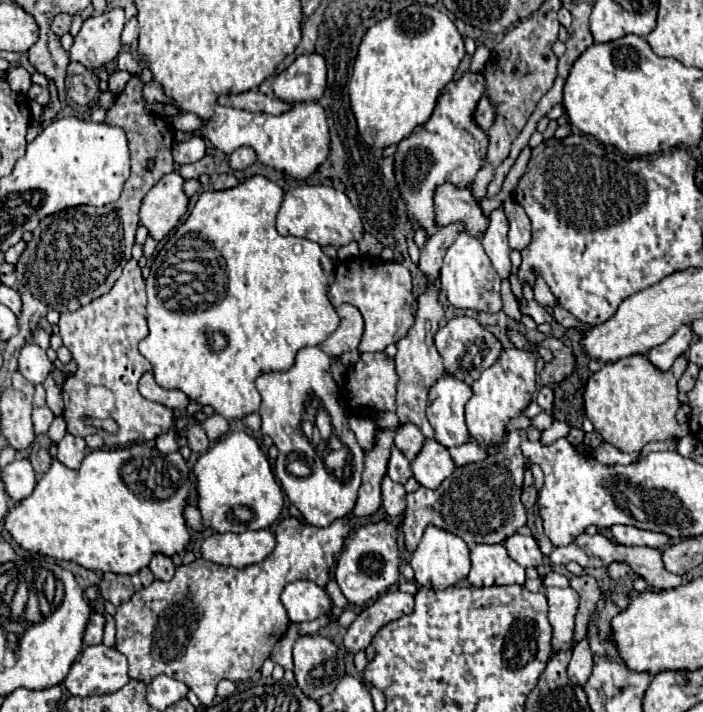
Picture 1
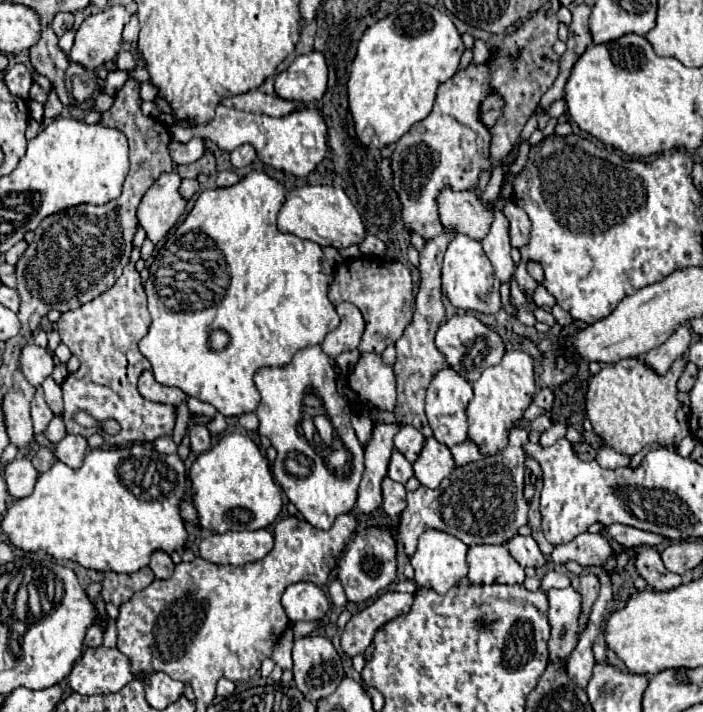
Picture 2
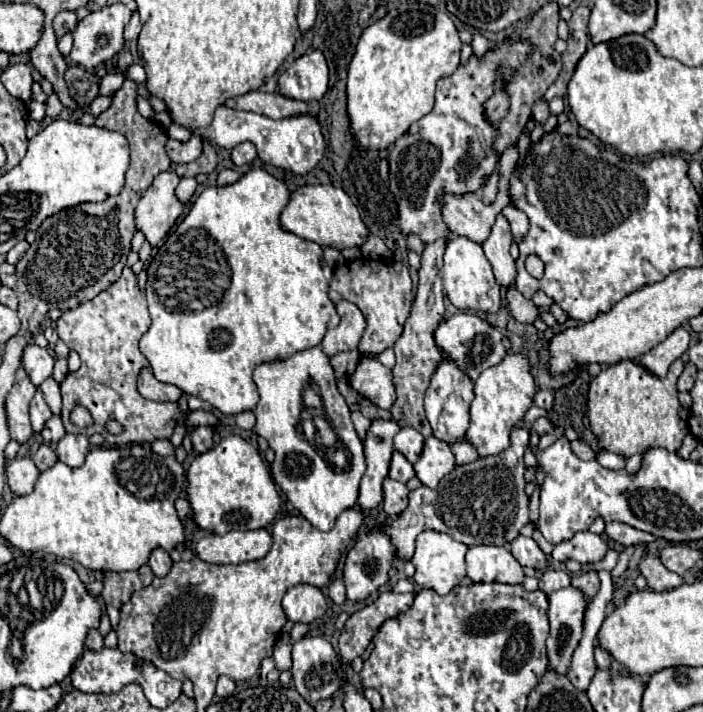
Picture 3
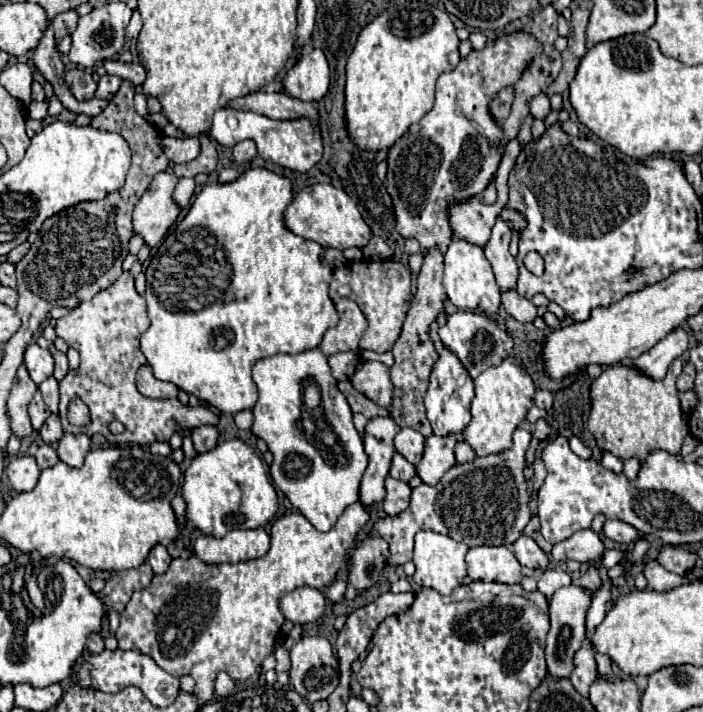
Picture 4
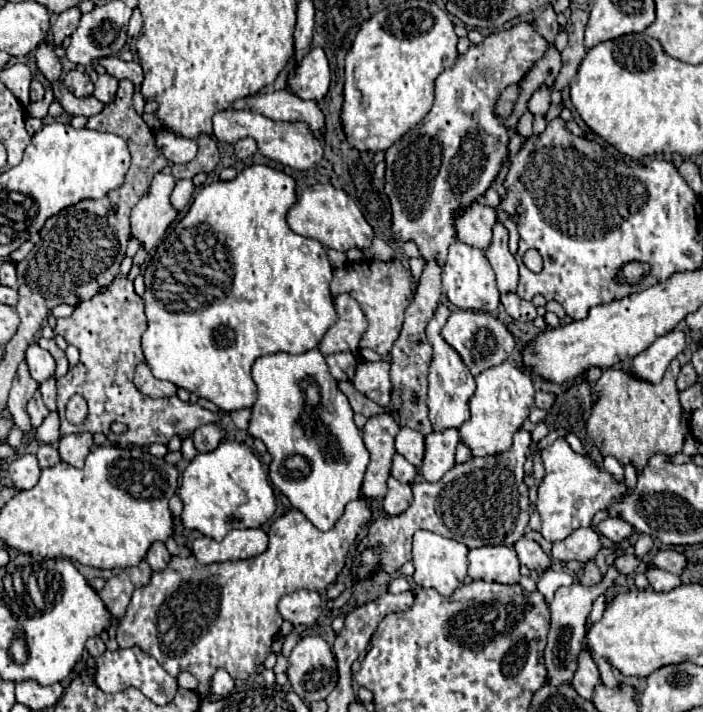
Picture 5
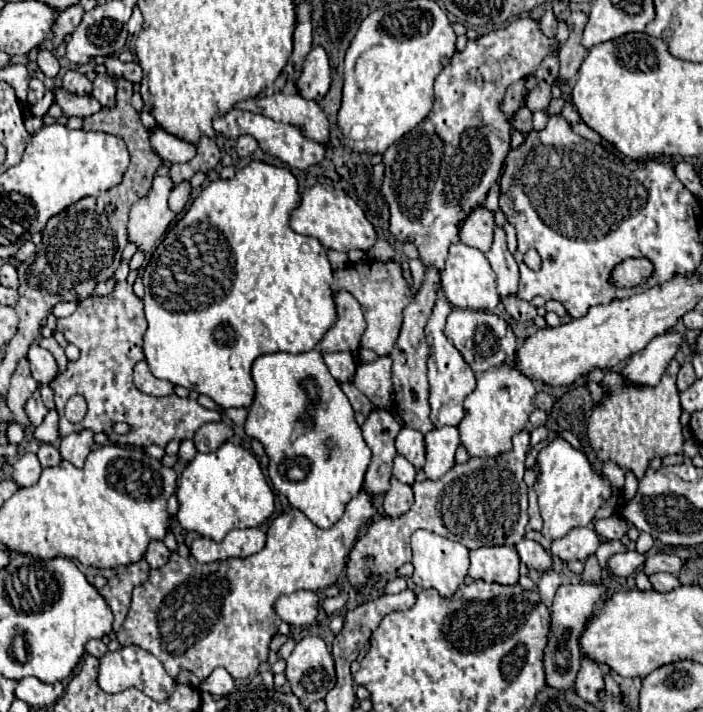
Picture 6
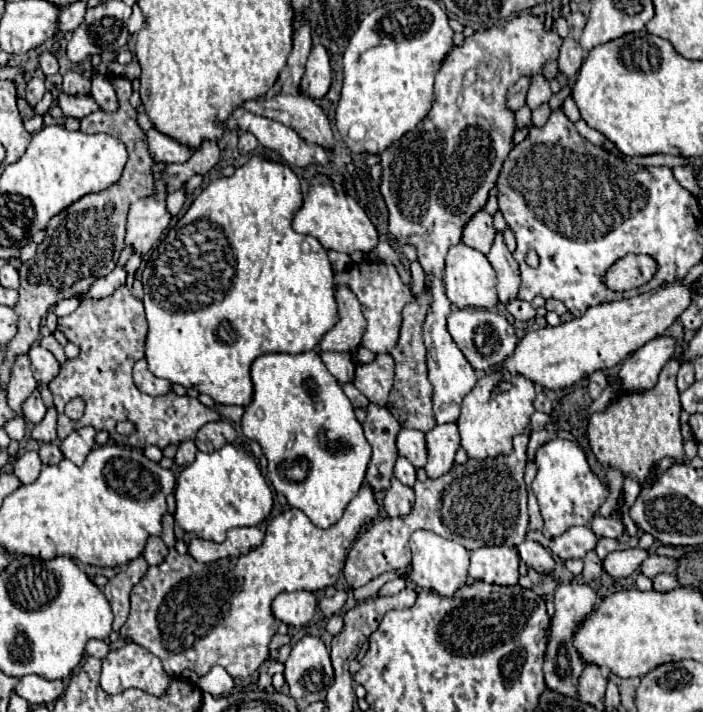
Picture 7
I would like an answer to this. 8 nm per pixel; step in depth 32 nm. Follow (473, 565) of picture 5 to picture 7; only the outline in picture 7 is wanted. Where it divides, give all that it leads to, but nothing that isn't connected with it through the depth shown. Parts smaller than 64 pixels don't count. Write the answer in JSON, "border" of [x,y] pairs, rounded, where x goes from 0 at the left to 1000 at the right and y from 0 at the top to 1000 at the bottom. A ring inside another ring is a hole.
{"border":[[[691,767],[669,775],[669,809],[708,823],[737,820],[737,772],[725,767]]]}

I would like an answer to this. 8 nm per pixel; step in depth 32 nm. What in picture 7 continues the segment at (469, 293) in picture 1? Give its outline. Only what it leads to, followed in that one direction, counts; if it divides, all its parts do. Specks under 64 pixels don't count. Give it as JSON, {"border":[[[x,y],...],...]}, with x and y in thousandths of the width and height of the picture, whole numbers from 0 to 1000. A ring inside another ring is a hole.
{"border":[[[651,343],[651,346],[640,348],[637,362],[634,362],[632,399],[634,399],[637,421],[651,433],[691,433],[691,435],[700,435],[708,427],[703,376],[697,374],[694,362],[686,354],[677,354],[674,348],[666,348],[663,343]]]}

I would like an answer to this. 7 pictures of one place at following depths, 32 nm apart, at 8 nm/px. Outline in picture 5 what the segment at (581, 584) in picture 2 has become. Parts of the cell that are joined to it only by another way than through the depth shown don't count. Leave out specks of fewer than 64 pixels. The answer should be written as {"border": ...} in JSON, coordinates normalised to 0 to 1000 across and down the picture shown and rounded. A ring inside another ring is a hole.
{"border":[[[836,787],[836,789],[831,792],[831,803],[828,803],[825,820],[831,820],[831,823],[845,823],[845,820],[851,820],[853,815],[856,815],[856,806],[853,806],[848,789],[845,789],[845,787]]]}

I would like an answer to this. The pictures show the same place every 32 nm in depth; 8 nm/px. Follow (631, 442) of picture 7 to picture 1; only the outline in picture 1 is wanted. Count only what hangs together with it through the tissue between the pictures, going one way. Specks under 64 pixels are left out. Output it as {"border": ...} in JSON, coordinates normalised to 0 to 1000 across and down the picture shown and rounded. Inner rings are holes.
{"border":[[[896,500],[879,508],[859,511],[848,525],[839,528],[831,551],[831,576],[845,604],[859,621],[876,626],[885,635],[910,635],[916,624],[927,618],[959,618],[976,608],[976,601],[962,593],[964,545],[962,537],[976,520],[976,503],[962,503],[950,522],[933,520],[916,500]]]}

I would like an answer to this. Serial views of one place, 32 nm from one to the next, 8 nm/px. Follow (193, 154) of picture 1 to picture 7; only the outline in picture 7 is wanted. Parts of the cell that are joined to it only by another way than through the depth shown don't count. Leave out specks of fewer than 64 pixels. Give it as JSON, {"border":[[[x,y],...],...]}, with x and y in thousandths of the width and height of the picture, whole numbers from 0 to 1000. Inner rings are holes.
{"border":[[[219,180],[208,185],[208,194],[211,194],[213,219],[219,228],[245,230],[245,228],[262,228],[273,219],[273,211],[267,205],[253,202],[250,197],[245,197],[242,191],[236,191]]]}

